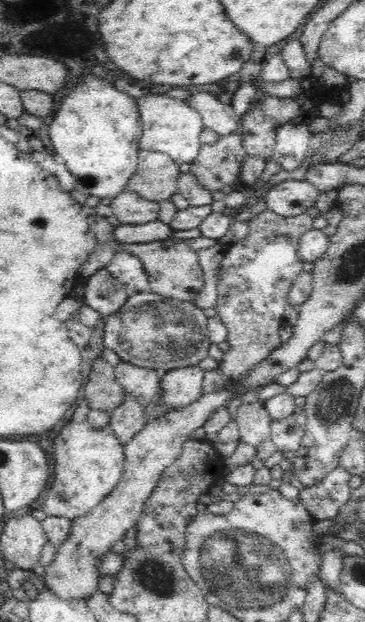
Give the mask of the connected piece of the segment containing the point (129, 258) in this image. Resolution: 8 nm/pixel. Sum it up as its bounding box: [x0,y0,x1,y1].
[106,251,150,297]

